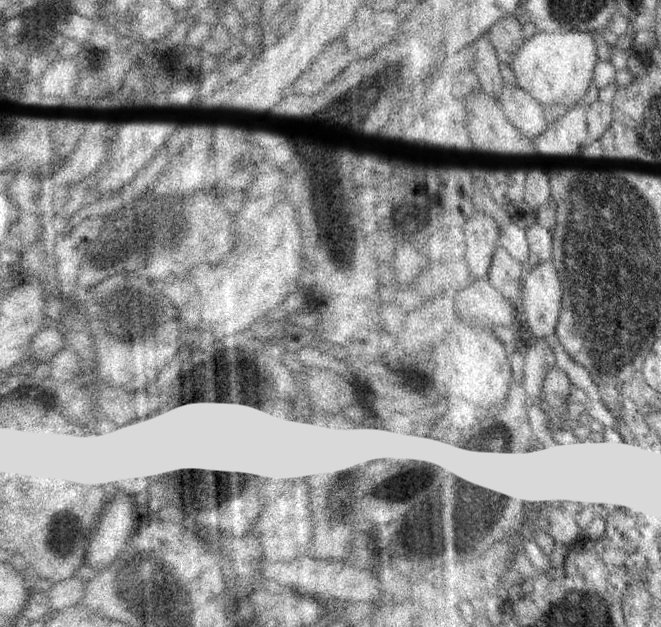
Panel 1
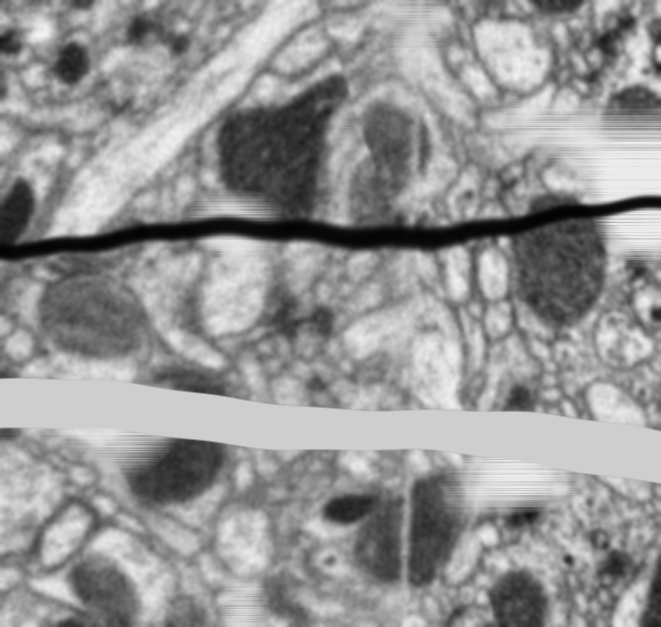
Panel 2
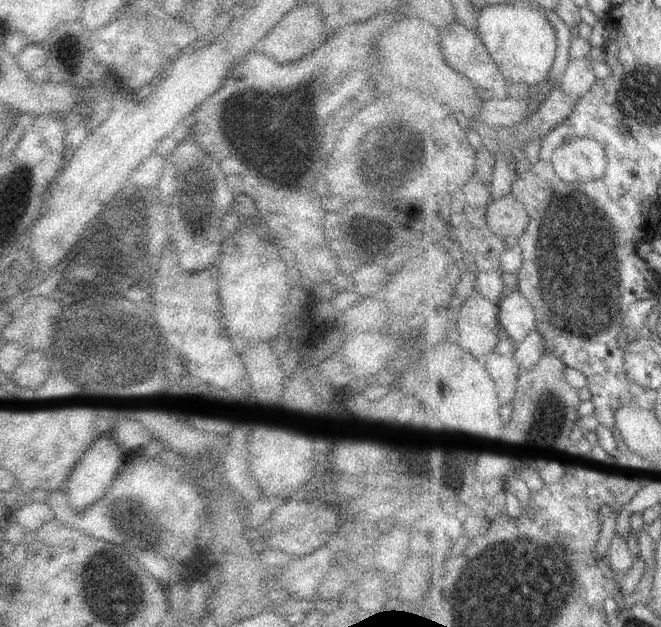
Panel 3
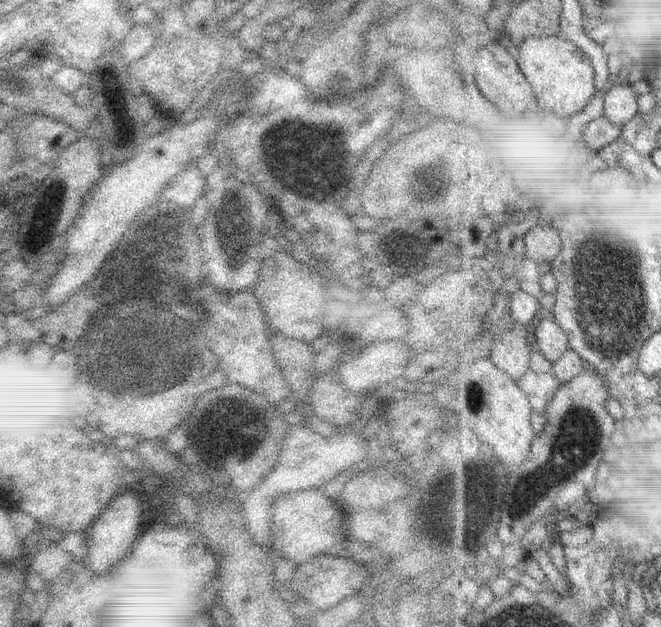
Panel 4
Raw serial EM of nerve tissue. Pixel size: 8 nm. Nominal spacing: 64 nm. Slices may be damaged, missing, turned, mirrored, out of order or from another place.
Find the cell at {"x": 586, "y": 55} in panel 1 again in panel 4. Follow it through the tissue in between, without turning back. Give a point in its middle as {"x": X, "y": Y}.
{"x": 565, "y": 81}

